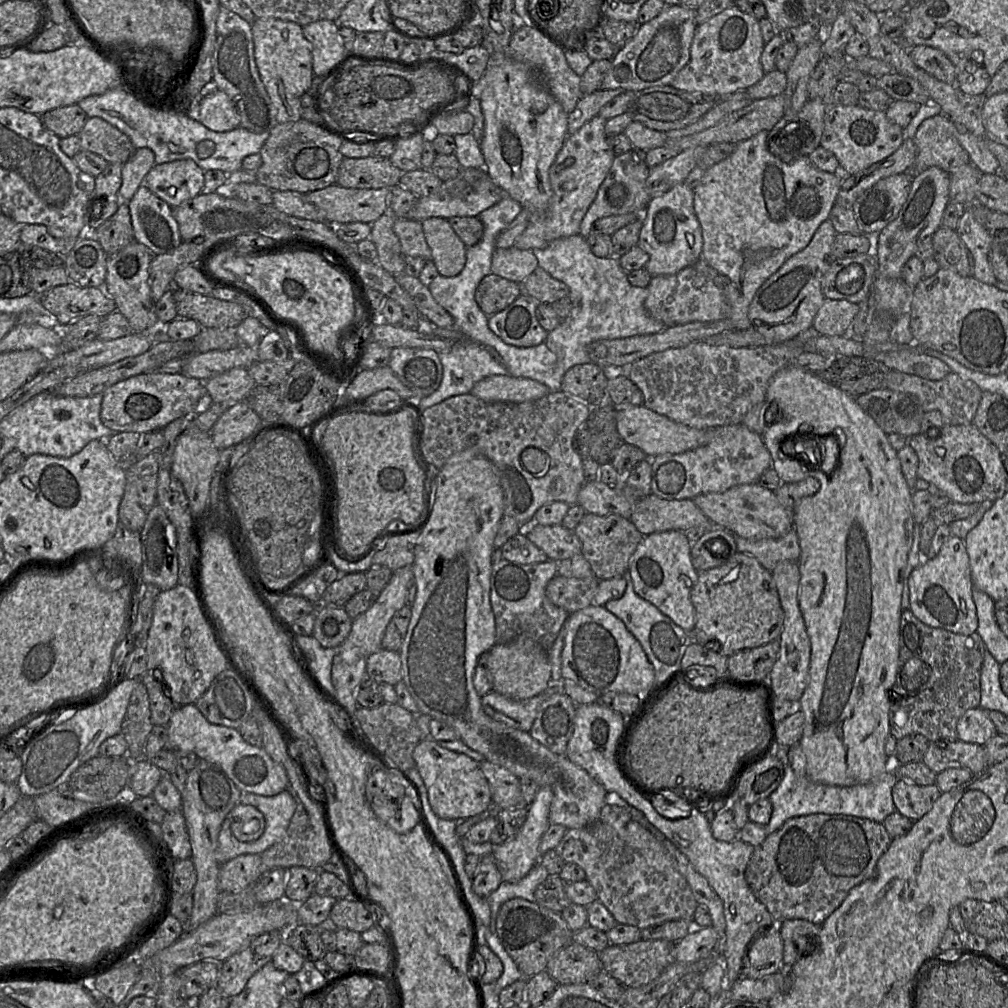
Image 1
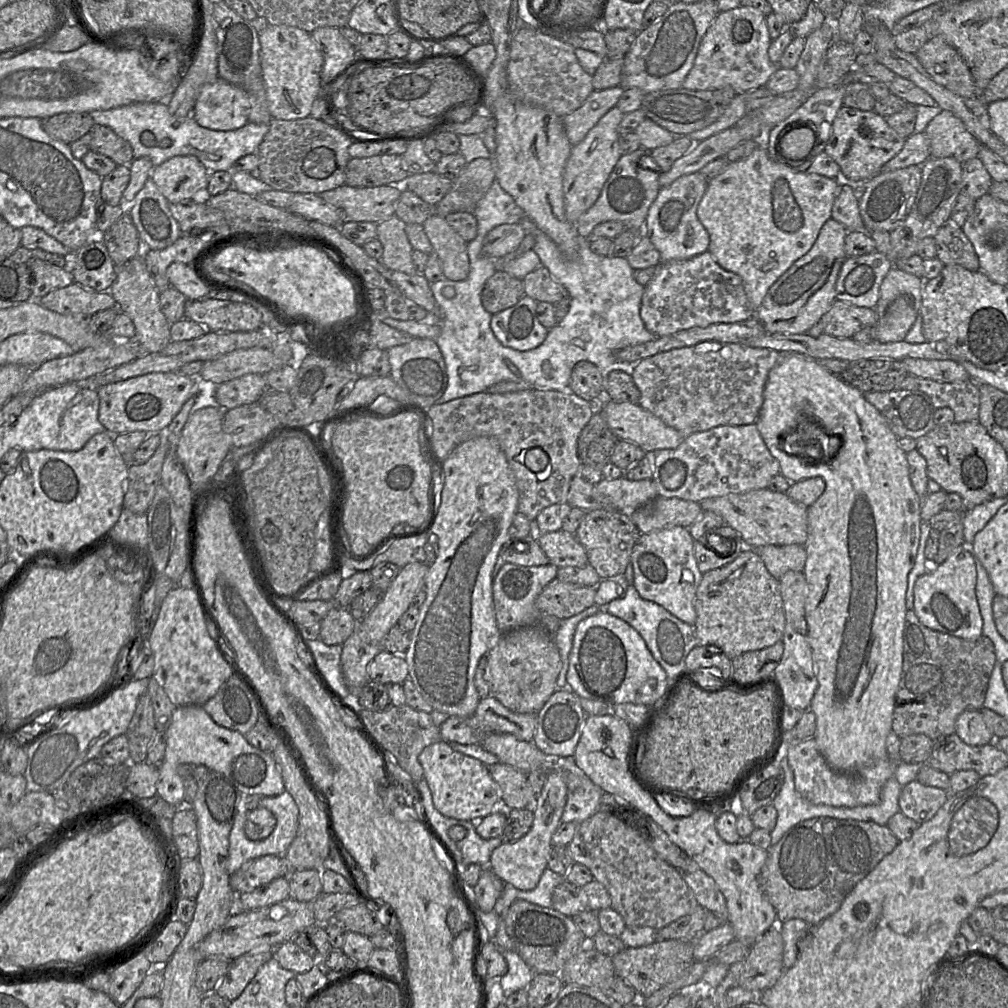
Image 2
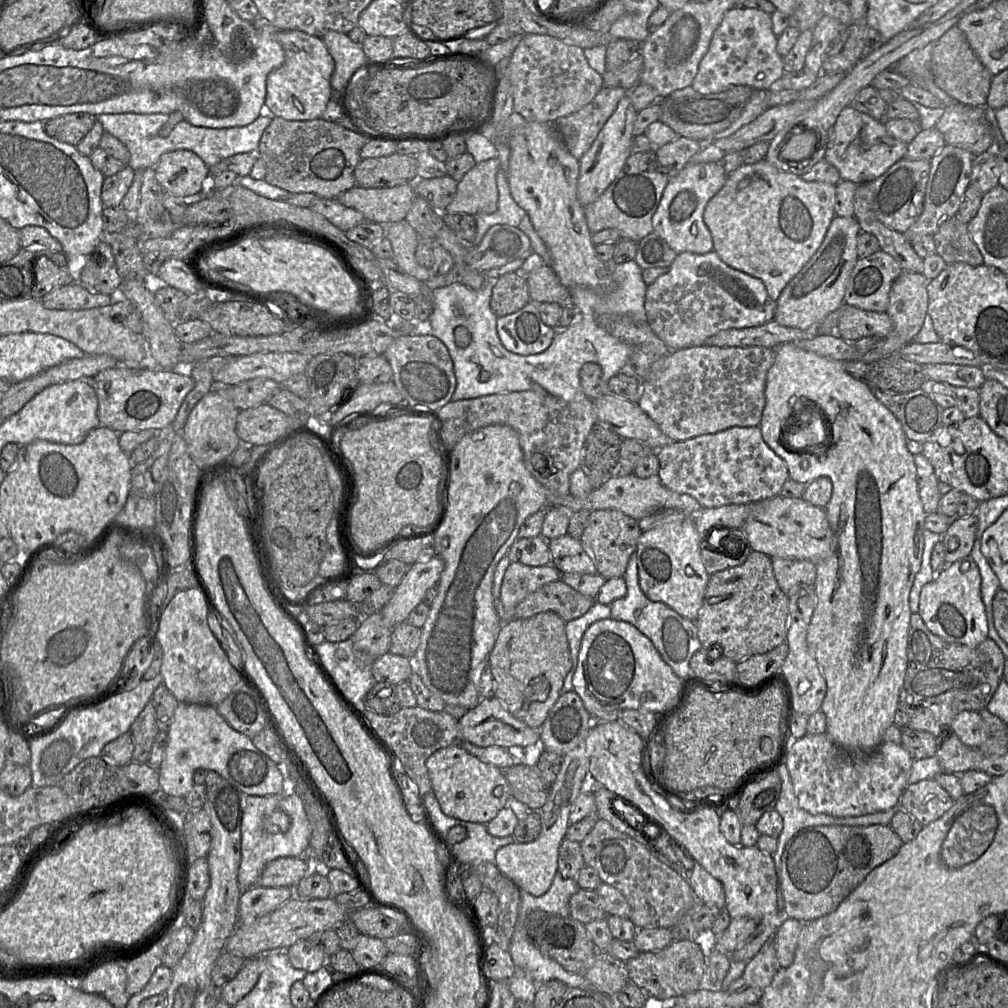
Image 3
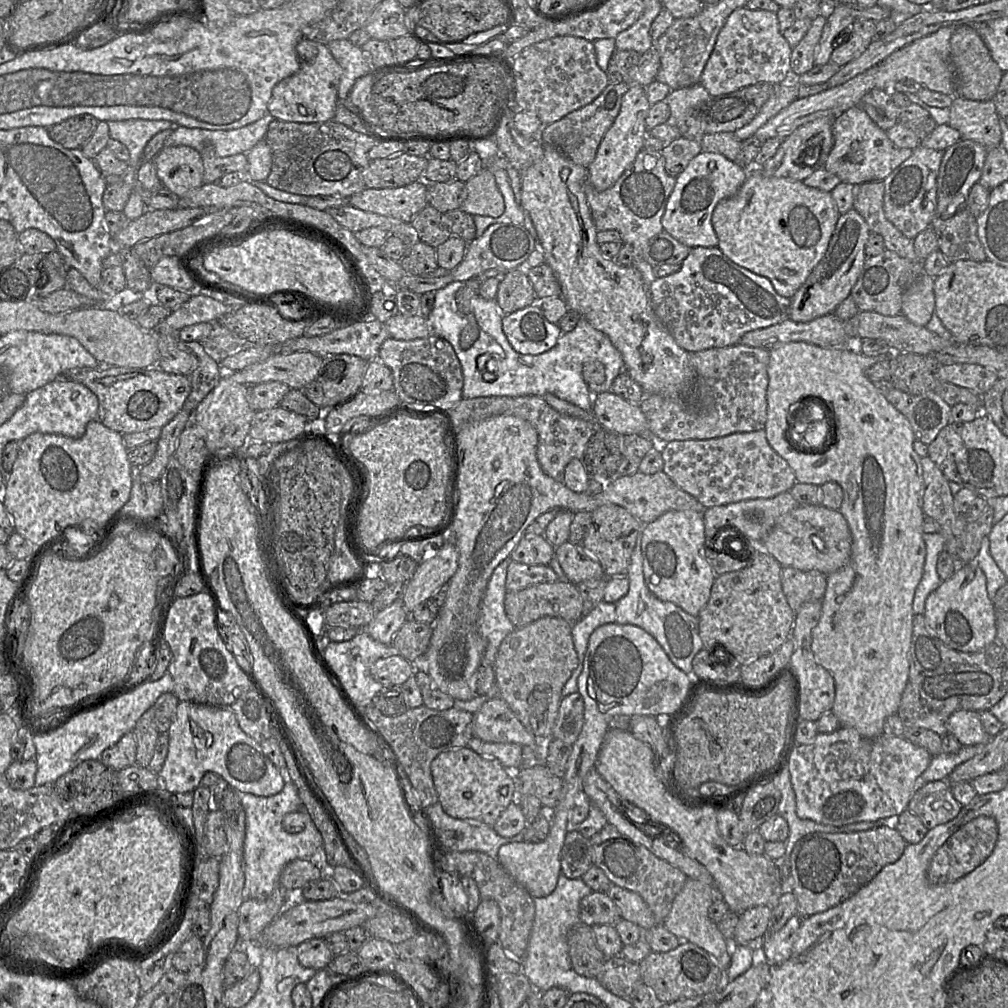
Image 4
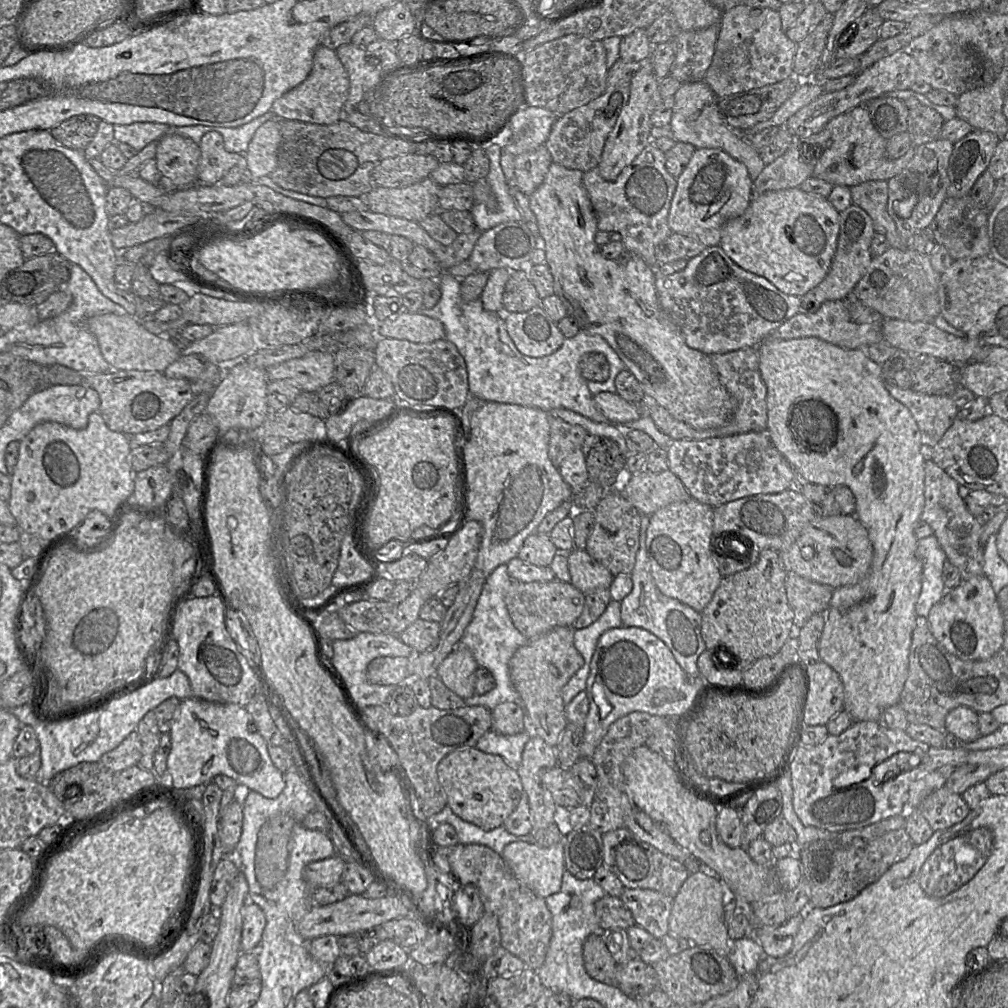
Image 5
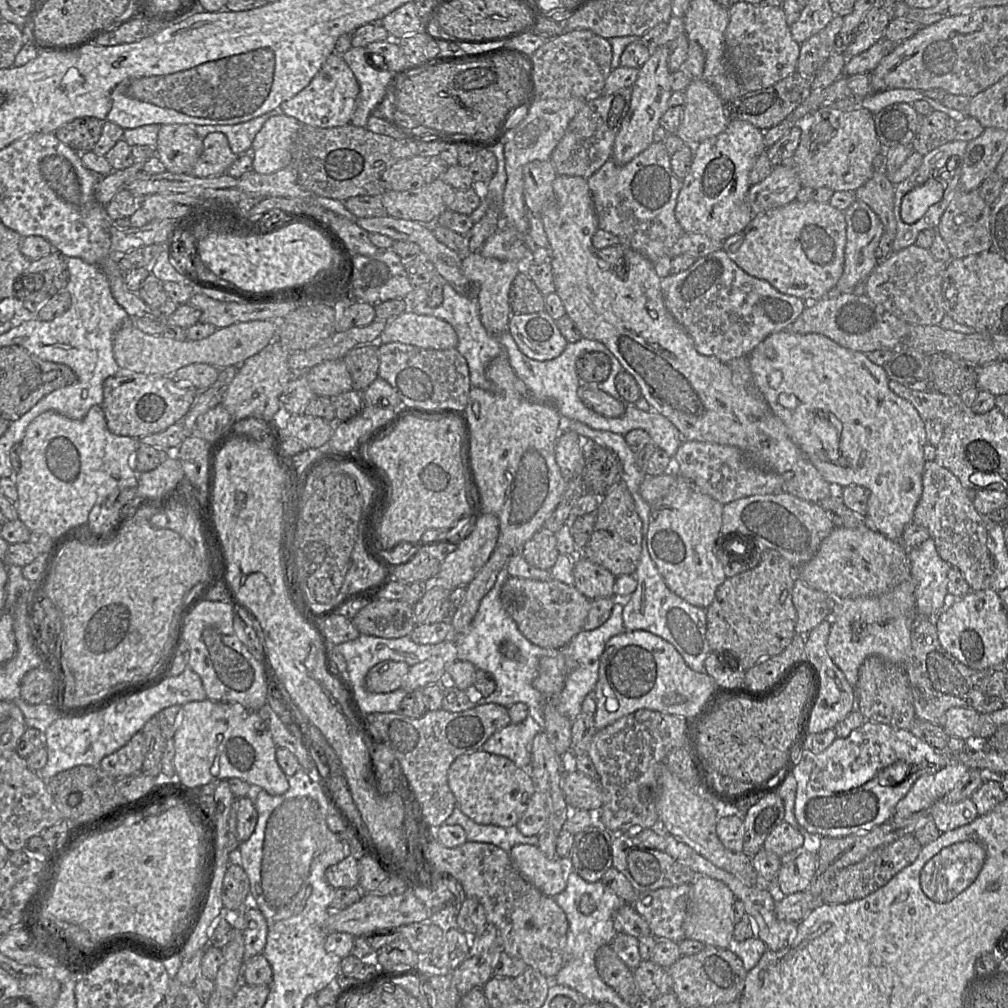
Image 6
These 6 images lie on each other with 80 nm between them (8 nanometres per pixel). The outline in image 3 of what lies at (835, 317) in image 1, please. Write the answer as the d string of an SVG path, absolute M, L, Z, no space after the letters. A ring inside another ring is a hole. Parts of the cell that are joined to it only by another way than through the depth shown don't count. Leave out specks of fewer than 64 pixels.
M845 303L838 309L840 309L840 315L835 334L848 342L854 343L856 340L865 336L884 338L893 330L893 322L886 312L863 310Z

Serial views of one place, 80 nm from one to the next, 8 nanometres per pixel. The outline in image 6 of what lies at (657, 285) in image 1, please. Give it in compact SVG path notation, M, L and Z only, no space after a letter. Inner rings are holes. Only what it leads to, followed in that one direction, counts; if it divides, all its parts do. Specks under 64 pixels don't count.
M724 249L699 257L686 270L661 278L660 288L667 310L690 335L695 349L703 355L715 356L724 363L748 356L767 336L786 330L806 306L802 299L780 293L767 281L747 274L729 258Z

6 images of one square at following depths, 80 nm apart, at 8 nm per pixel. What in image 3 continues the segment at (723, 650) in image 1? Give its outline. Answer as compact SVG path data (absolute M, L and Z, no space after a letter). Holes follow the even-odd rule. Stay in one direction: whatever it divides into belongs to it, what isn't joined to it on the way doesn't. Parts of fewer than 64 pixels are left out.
M752 550L742 565L711 574L695 622L702 648L721 651L721 656L735 663L785 642L790 623L789 598L778 585L771 557Z

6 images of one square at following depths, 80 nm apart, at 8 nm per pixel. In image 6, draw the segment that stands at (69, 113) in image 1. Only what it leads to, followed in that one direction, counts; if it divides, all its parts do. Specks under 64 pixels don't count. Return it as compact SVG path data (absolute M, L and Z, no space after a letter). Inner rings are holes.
M79 117L58 128L54 134L76 152L89 152L100 138L103 123L95 117Z

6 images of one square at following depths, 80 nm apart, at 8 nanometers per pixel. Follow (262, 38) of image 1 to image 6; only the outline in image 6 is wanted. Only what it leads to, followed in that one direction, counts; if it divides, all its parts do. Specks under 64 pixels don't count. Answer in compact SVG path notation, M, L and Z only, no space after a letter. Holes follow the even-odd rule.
M331 54L310 84L290 100L280 105L282 114L304 125L320 128L342 127L350 124L360 92L359 84L345 61Z

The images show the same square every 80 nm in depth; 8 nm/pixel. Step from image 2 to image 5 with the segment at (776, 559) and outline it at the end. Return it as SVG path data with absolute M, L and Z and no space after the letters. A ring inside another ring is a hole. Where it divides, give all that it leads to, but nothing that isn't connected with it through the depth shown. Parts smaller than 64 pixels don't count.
M787 572L785 587L794 611L795 630L801 629L812 615L826 612L835 588L820 584L796 573Z

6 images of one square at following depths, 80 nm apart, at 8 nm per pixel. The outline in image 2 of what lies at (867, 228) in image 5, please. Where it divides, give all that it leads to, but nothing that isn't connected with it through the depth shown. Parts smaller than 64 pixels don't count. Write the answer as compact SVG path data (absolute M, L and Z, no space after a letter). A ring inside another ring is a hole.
M829 219L822 226L811 249L796 260L767 291L755 313L770 334L804 334L817 324L836 300L836 282L847 256L844 249L847 229Z

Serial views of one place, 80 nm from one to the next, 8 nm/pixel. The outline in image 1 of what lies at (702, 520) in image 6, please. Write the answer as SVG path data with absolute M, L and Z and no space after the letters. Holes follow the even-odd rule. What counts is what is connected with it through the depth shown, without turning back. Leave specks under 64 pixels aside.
M683 531L655 532L643 536L629 560L629 572L636 594L652 603L687 632L691 632L696 623L696 611L690 593L698 581L698 572L691 560L691 546Z

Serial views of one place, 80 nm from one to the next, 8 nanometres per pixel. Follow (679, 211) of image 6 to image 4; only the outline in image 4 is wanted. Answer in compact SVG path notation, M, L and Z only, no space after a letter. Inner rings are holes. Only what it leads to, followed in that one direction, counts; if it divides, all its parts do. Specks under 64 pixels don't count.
M701 151L675 178L661 219L663 230L689 248L717 247L718 238L711 222L713 210L721 200L736 194L748 172L722 154Z

